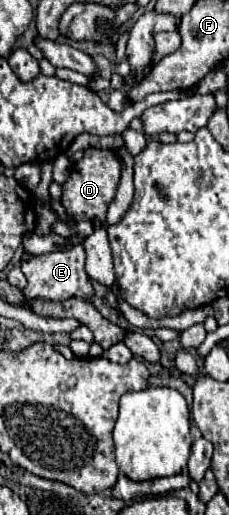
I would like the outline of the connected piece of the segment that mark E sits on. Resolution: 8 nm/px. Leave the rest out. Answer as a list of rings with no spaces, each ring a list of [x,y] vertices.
[[[75,244],[67,252],[49,252],[43,256],[33,256],[31,260],[21,264],[25,278],[29,280],[23,290],[25,298],[45,298],[45,300],[67,300],[67,298],[85,298],[93,296],[93,286],[85,272],[85,250],[81,244]]]

